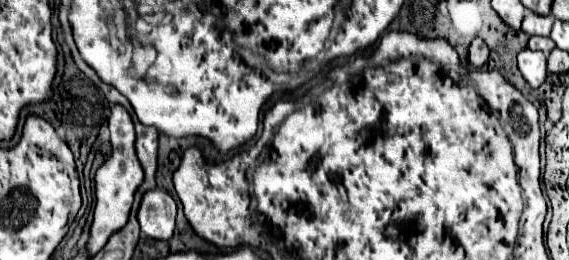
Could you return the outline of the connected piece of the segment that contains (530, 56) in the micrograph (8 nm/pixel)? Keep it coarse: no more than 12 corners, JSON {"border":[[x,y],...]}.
{"border":[[525,48],[519,70],[531,88],[547,78],[545,54]]}

